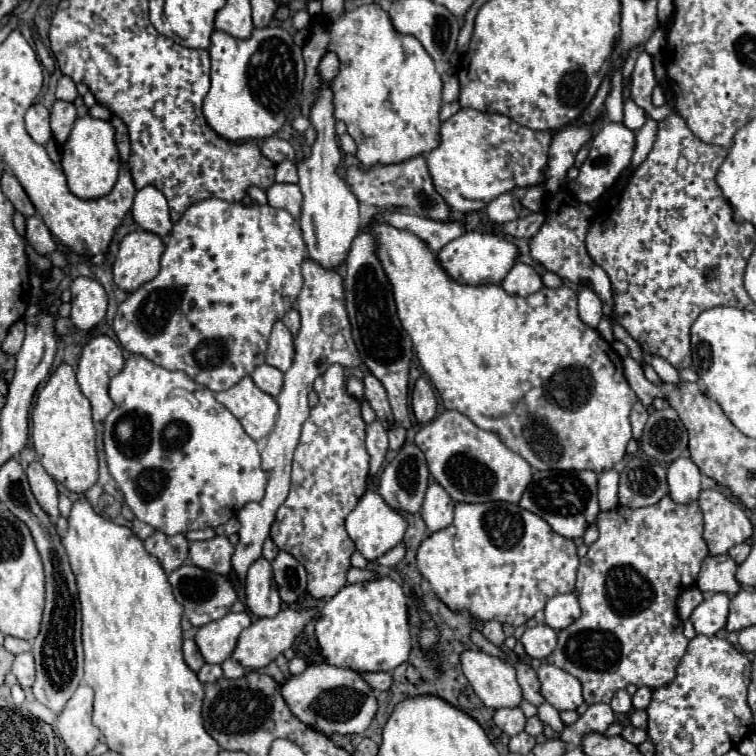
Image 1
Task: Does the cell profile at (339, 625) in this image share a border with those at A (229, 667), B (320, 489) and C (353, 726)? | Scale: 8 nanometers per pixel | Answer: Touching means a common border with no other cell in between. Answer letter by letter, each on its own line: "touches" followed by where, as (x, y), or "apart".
A: apart
B: touches (336, 593)
C: touches (342, 666)

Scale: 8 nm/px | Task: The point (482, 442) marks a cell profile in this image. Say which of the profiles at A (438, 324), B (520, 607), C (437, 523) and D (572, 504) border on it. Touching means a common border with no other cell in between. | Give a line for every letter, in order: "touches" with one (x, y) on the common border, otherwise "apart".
A: touches (494, 434)
B: touches (487, 502)
C: touches (444, 490)
D: touches (526, 487)

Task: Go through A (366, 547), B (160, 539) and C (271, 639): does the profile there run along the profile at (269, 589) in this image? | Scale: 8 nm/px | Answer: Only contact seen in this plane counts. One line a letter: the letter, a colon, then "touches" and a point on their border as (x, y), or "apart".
A: apart
B: apart
C: touches (270, 617)

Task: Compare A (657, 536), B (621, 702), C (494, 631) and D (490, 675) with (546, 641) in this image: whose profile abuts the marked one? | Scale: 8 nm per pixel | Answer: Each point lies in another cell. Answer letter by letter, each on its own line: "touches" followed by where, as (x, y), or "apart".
A: touches (555, 646)
B: apart
C: apart
D: apart

